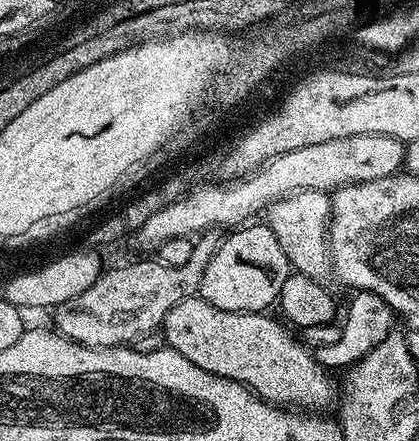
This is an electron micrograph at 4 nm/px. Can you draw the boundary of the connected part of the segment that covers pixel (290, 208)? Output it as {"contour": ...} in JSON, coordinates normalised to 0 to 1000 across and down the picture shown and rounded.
{"contour":[[[716,429],[690,447],[647,460],[628,485],[630,508],[666,542],[675,578],[685,578],[692,603],[747,637],[773,639],[790,619],[785,578],[785,506],[790,499],[790,447],[764,429]]]}

